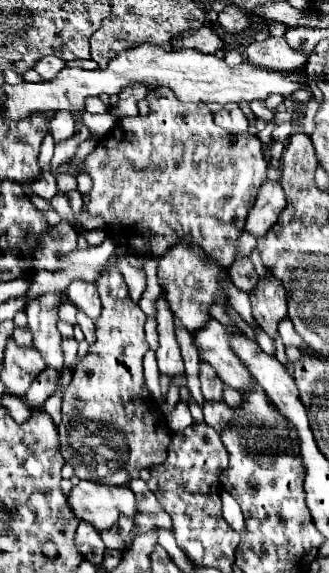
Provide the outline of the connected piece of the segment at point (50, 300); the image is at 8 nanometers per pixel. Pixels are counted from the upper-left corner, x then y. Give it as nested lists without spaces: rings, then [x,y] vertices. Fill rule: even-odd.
[[[45,293],[37,299],[43,301],[43,305],[35,305],[35,301],[29,303],[25,309],[29,317],[29,329],[33,333],[33,347],[41,353],[47,367],[53,367],[61,373],[63,369],[63,351],[61,351],[61,335],[57,331],[57,305],[61,303],[65,293]]]

